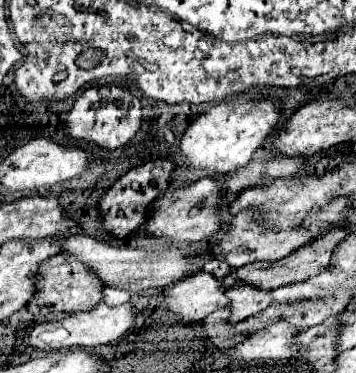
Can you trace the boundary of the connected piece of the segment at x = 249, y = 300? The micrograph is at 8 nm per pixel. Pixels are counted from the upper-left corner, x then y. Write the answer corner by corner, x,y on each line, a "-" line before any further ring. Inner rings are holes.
237,282
237,286
227,288
225,294
231,300
229,306
233,312
229,322
239,322
269,306
269,296
265,296
263,290
257,290
257,286
245,286
245,282

